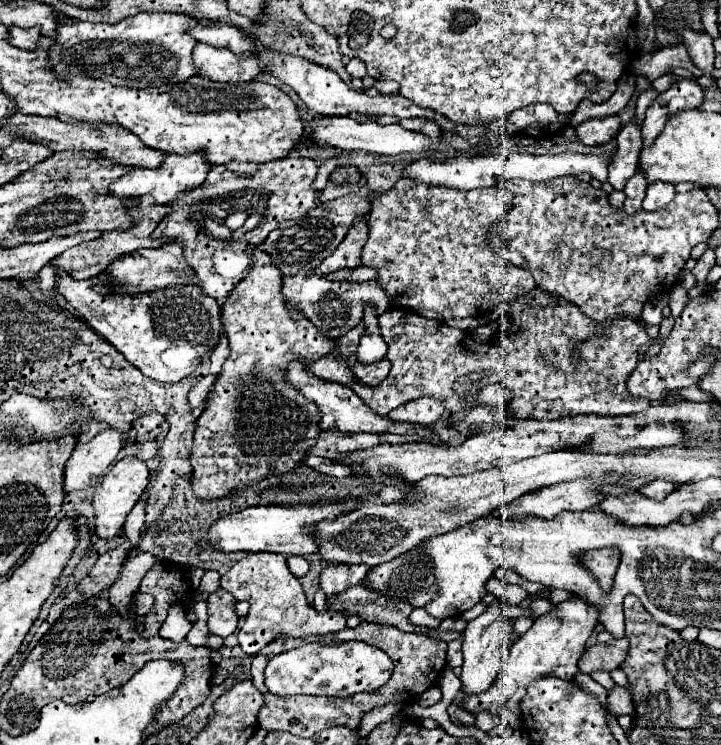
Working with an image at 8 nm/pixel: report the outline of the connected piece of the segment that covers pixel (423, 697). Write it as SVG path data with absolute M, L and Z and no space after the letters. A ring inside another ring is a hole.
M439 686L431 687L430 689L427 689L422 693L418 699L417 702L424 707L432 706L442 699L442 693L439 688Z

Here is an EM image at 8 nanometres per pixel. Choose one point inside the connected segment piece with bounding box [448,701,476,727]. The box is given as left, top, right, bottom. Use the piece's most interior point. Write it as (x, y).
(458, 716)

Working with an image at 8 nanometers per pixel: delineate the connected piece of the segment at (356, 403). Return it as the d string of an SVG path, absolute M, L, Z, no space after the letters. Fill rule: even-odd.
M290 361L286 365L286 381L318 407L318 411L320 411L320 429L338 429L342 433L346 433L346 431L350 431L350 433L362 433L362 431L364 433L400 433L400 435L420 433L420 425L394 423L386 417L380 417L380 415L372 413L372 409L368 409L360 401L360 397L356 397L356 393L352 393L352 389L344 389L344 385L336 385L332 381L318 381L298 361Z

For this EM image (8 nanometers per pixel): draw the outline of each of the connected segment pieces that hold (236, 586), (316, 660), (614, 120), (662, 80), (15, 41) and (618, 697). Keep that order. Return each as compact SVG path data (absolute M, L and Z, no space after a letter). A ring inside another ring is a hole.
M248 553L226 575L222 575L220 585L236 599L244 599L250 603L246 621L238 631L238 641L244 653L258 653L280 633L290 637L306 637L324 635L346 627L346 615L340 615L340 611L318 615L314 607L308 605L300 581L288 571L286 557L280 553Z
M362 641L344 643L306 643L272 657L266 665L266 687L276 697L306 694L316 696L347 697L355 693L372 693L378 685L384 685L392 675L394 663L380 649Z
M616 115L604 119L588 119L576 125L576 137L586 145L600 145L600 143L608 143L618 133L618 129L620 129L620 121Z
M665 74L652 82L657 94L663 93L674 83L680 81L680 77L673 74Z
M8 27L8 41L14 47L22 47L22 49L34 49L40 37L40 29L32 27L32 29L22 29L22 27Z
M614 685L614 689L608 691L608 711L612 711L616 717L618 715L630 715L632 709L632 697L626 687Z

